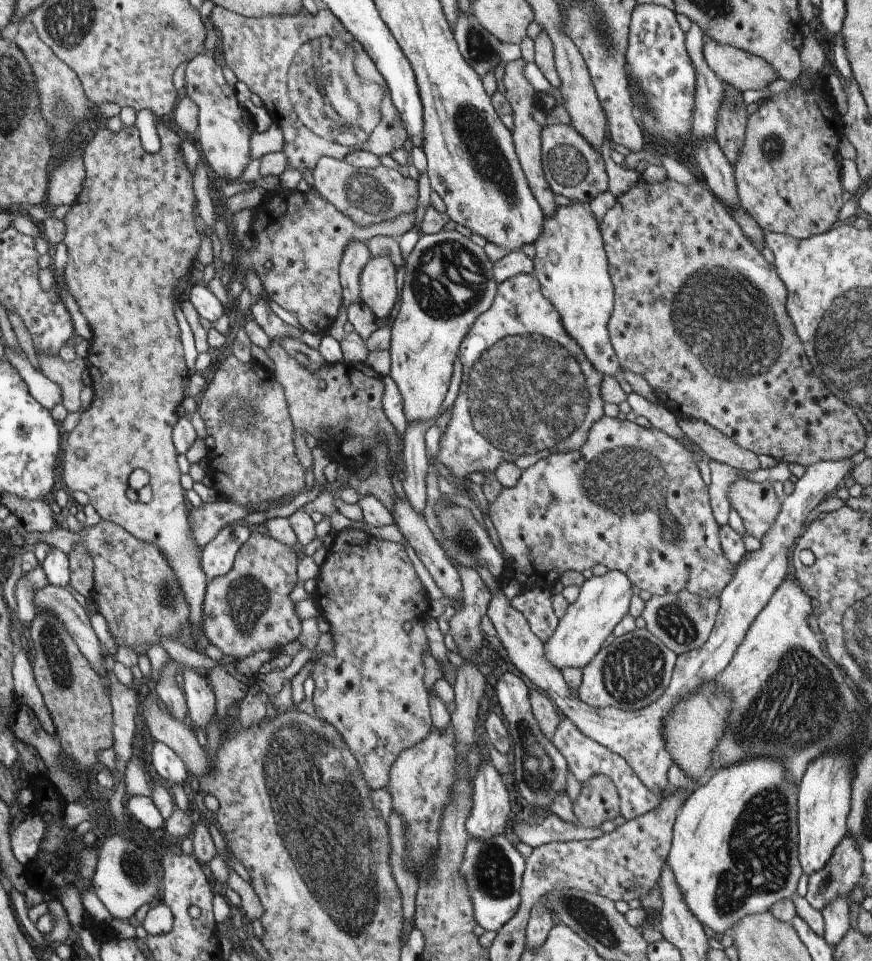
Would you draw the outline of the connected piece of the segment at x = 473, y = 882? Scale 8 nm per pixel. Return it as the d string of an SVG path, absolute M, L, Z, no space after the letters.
M494 836L488 840L468 838L460 874L466 880L474 918L487 932L499 931L518 912L524 871L525 858L506 836Z

